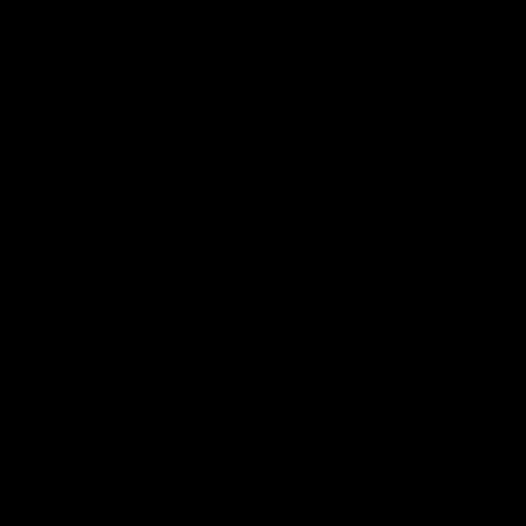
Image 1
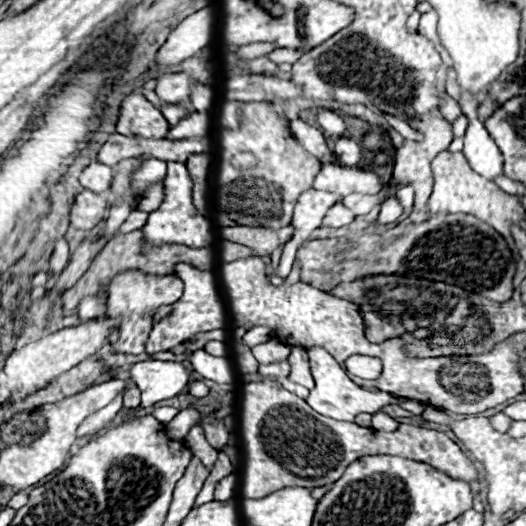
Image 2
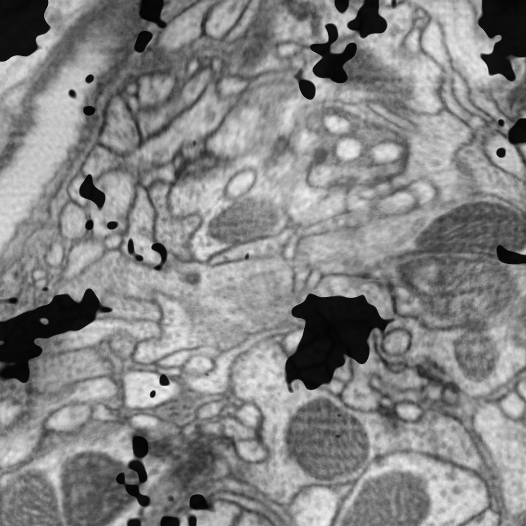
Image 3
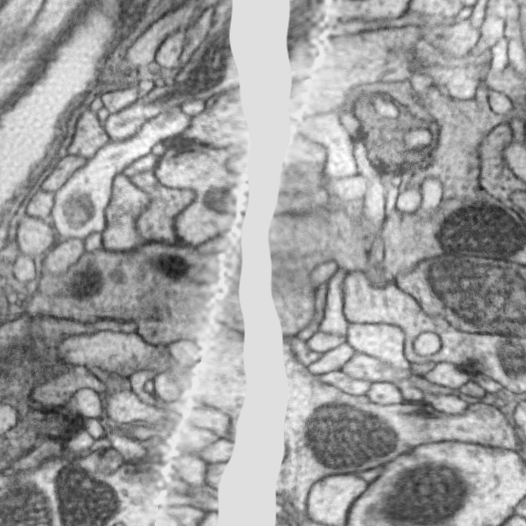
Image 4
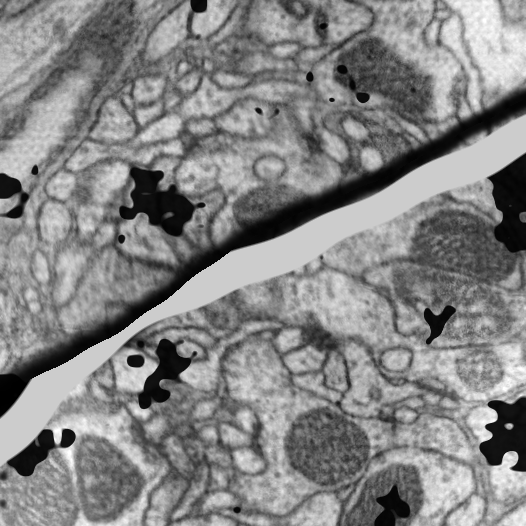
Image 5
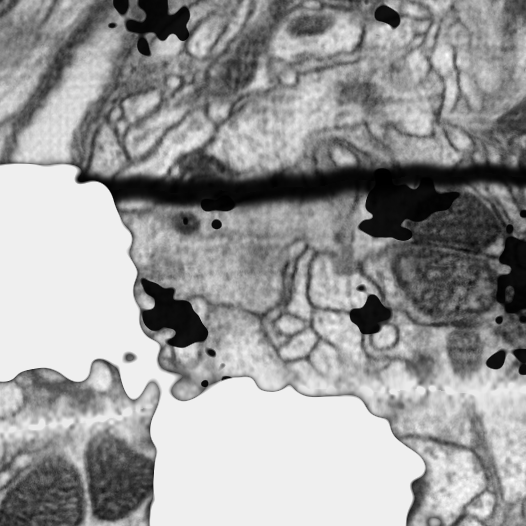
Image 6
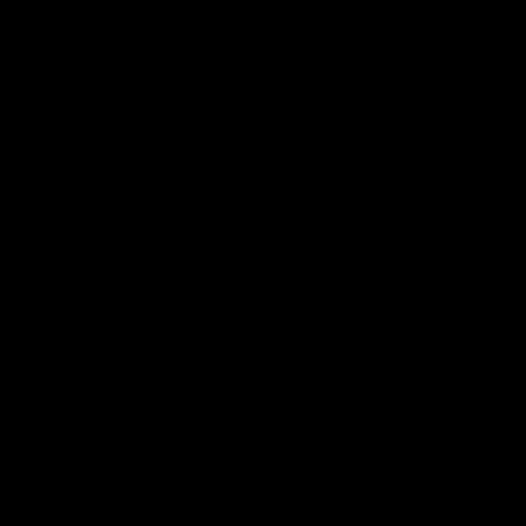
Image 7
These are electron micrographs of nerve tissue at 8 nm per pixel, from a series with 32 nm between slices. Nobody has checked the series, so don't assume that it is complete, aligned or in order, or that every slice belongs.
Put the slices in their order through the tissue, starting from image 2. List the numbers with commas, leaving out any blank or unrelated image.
2, 5, 3, 6, 4

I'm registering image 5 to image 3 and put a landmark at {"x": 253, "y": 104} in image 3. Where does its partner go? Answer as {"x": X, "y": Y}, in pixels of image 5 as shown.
{"x": 259, "y": 99}

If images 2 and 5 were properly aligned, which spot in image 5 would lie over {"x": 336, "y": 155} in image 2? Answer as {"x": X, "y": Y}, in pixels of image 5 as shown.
{"x": 361, "y": 161}

